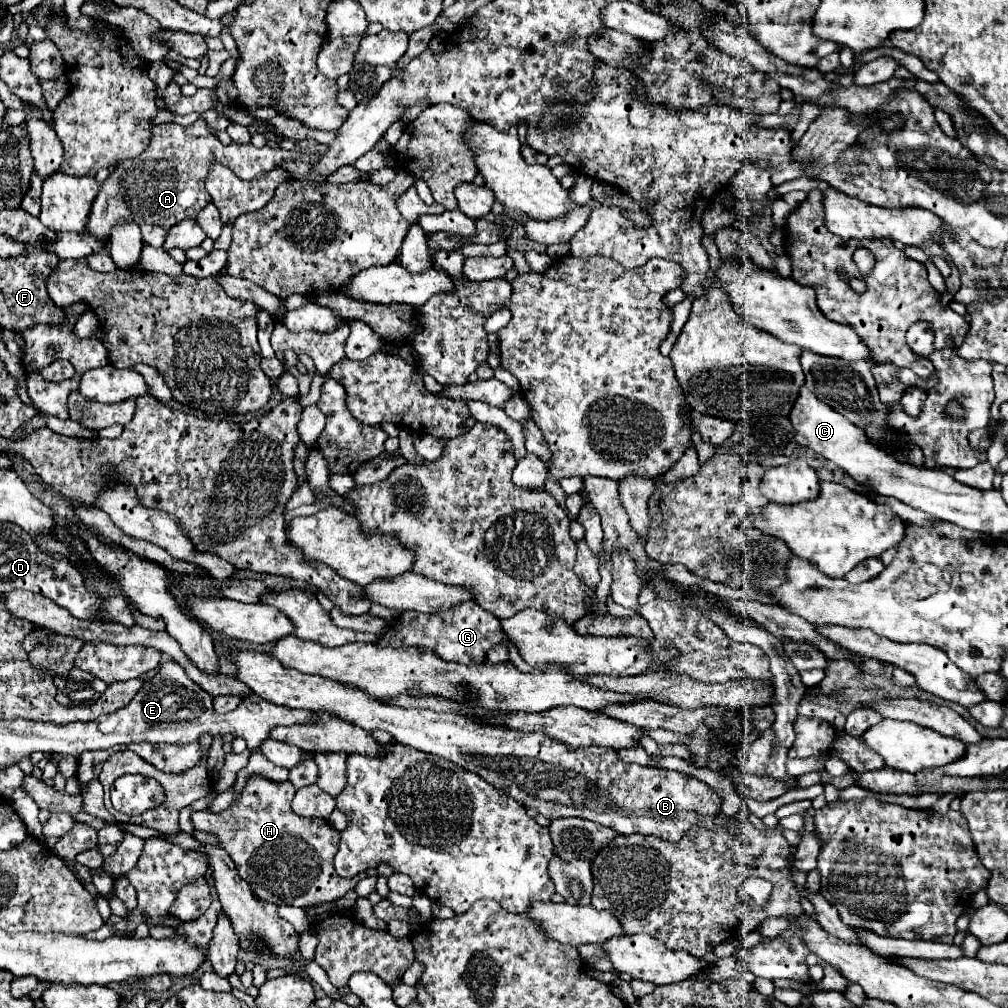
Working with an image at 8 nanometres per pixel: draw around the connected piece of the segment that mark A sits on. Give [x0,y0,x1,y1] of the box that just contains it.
[83,118,321,242]

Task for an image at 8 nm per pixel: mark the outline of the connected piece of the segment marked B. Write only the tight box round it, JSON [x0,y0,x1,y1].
[225,650,723,842]

